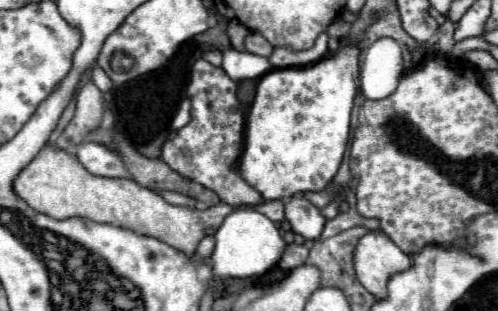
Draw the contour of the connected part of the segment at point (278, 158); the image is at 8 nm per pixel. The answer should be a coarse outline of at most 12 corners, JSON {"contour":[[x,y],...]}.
{"contour":[[358,48],[264,74],[240,176],[324,190],[350,136]]}

